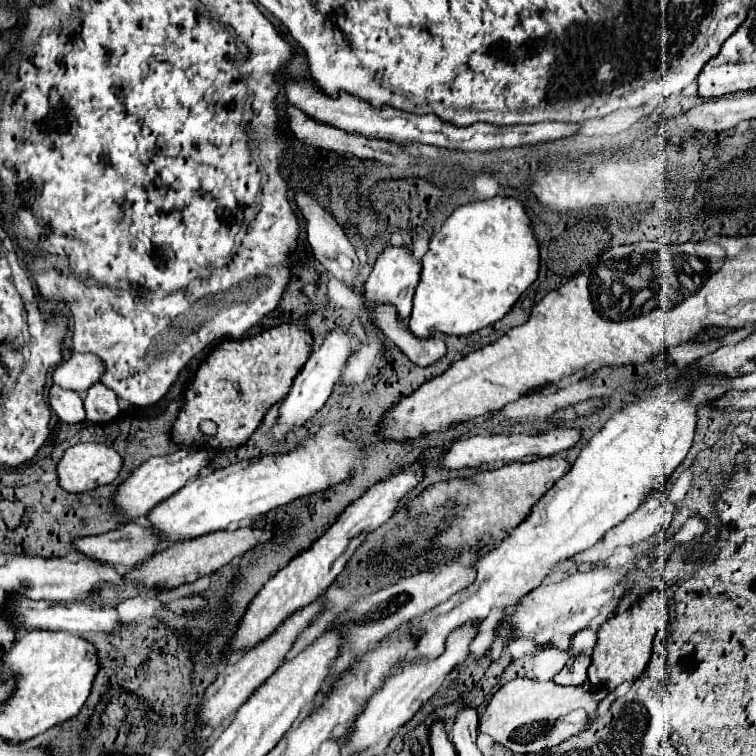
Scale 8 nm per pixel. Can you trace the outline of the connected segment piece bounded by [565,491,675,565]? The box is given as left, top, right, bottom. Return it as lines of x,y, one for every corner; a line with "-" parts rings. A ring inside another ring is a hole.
651,491
651,493
647,495
647,499
645,499
625,521
621,521
621,525
611,527
611,529
603,535
603,539
597,541
591,549
587,549
587,551
583,551
583,553
577,553
575,557
567,559
565,563
573,563
573,565
585,565
585,563
589,563
589,565
593,565
593,563
605,561
605,559
609,559
609,557
615,553
615,549
617,549
619,545
629,545
629,547
631,547
631,545
637,545
637,543
649,539
649,537
655,535
657,531
667,529
667,527
671,525
673,515
675,515
675,503
671,503
669,497
667,497
663,491
-
647,505
655,505
655,507
647,507

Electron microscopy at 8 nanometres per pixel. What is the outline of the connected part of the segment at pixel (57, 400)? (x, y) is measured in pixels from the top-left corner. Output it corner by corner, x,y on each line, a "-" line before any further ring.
53,385
49,389
49,405
59,415
59,419
65,421
65,423
81,423
81,421
85,421
83,401
81,401
77,391

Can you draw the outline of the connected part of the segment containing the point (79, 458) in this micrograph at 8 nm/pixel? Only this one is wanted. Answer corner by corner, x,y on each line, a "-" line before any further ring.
77,443
65,451
57,465
59,483
69,493
109,485
119,477
121,469
121,455
103,443

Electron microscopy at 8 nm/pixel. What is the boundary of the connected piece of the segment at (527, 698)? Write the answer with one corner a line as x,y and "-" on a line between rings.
513,679
509,683
505,683
489,701
485,713
479,717
479,731
491,735
497,743
505,745
507,749
515,751
515,753
539,753
543,749
555,747
579,733
583,733
589,727
589,719
595,715
599,703
609,695
609,691
605,687
599,689
591,689
591,685
557,685
553,681
533,681
533,679

